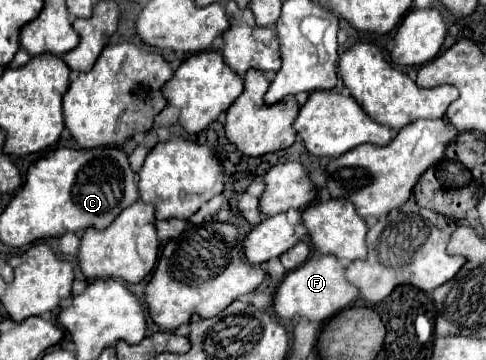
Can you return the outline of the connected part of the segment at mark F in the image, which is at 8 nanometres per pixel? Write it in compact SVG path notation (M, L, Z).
M311 256L305 264L291 270L285 276L285 280L279 284L273 296L275 314L285 320L291 320L293 316L307 318L309 322L327 320L337 310L345 308L349 302L353 302L359 296L359 290L347 284L347 278L343 276L343 272L345 272L345 266L341 260L335 260L335 256Z

